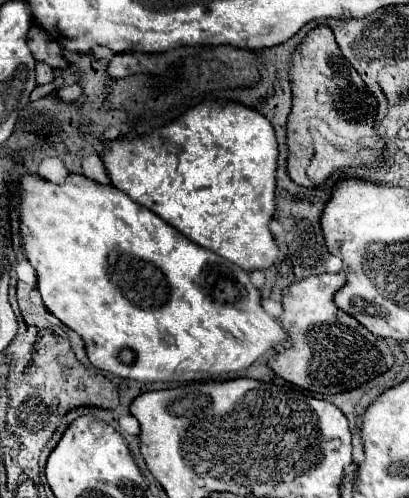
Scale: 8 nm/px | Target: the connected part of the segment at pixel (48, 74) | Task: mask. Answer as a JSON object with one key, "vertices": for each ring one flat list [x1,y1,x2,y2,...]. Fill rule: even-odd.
{"vertices":[[38,62,38,64,36,64,36,84,42,86,42,84,48,84,48,82,52,82,52,80,54,80,52,68,46,66,46,64,42,64,42,62]]}

